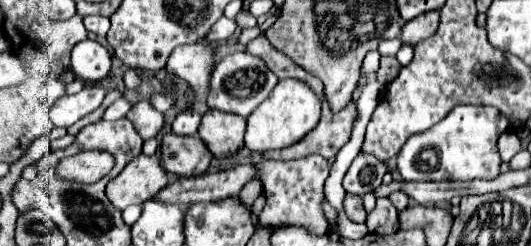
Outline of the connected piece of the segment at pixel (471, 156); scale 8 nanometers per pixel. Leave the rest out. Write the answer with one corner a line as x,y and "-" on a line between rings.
456,105
440,123
424,133
412,135
398,153
398,171
404,181
472,181
472,179
494,179
500,175
500,155
496,141
510,127
508,117
494,107
484,105

